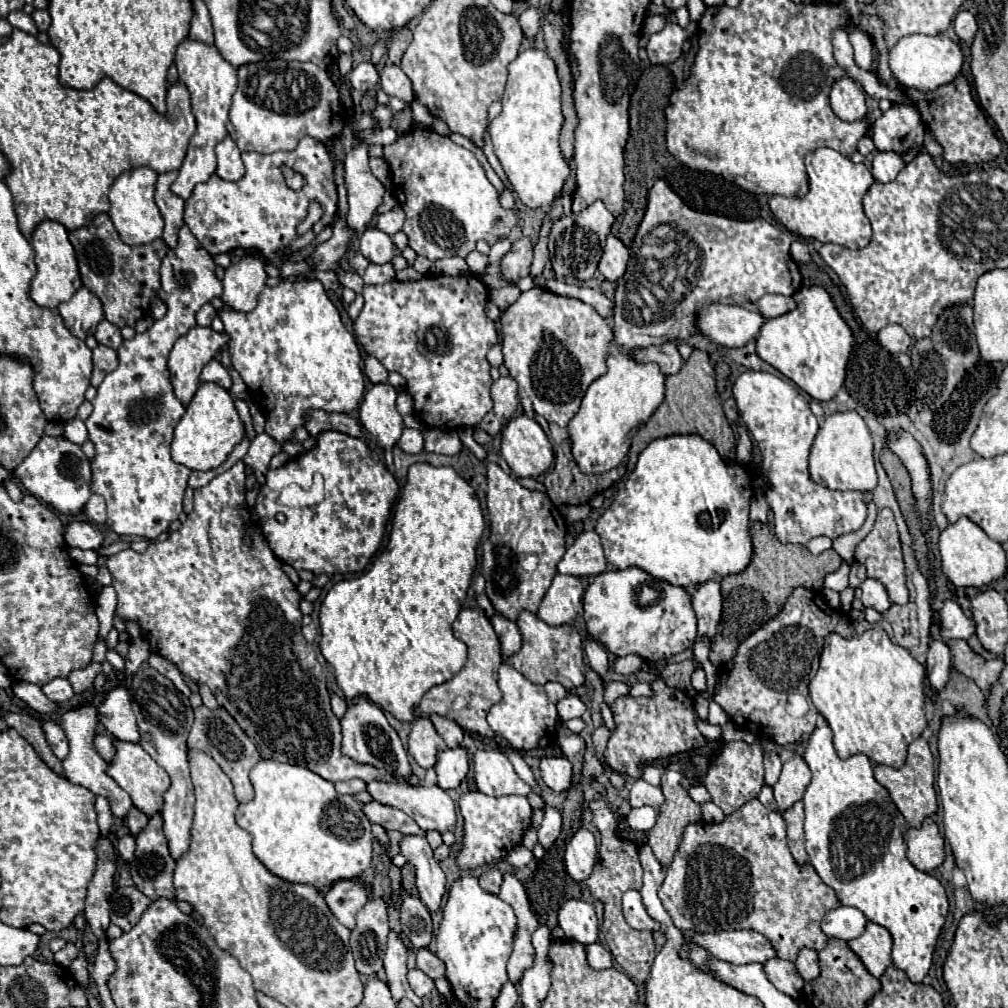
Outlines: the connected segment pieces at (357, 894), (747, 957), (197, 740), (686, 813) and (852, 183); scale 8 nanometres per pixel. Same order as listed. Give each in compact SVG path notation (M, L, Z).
M344 879L344 881L334 883L326 891L324 899L330 911L334 913L334 917L348 929L354 929L356 913L366 905L368 893L358 879Z
M686 931L690 939L702 943L716 959L744 965L744 963L766 963L776 957L772 943L758 931L720 931L720 933L696 933Z
M198 707L198 709L194 709L194 715L196 715L196 719L194 719L194 725L192 725L192 731L188 737L188 747L208 753L234 783L236 799L240 803L248 803L254 797L254 789L248 779L248 773L260 761L260 753L258 753L256 745L246 737L246 733L238 727L238 723L222 707L216 711L212 711L208 707Z
M672 765L664 771L664 777L662 777L662 793L664 793L666 801L664 801L664 805L660 807L660 815L658 815L656 825L654 825L654 827L650 829L650 833L648 833L648 845L652 845L652 851L654 851L656 859L660 861L660 865L662 865L664 869L672 863L672 857L674 857L674 853L676 853L680 841L682 841L682 833L684 833L686 825L696 823L696 821L702 819L700 805L694 803L694 801L688 797L688 793L686 793L686 787L688 787L688 785L690 785L688 779L686 779L682 773L678 773Z
M820 147L806 159L810 187L804 197L782 197L772 195L768 205L774 217L792 233L804 239L816 239L820 243L836 243L848 249L862 249L872 237L870 221L862 211L862 197L874 183L864 163L852 163L842 153Z

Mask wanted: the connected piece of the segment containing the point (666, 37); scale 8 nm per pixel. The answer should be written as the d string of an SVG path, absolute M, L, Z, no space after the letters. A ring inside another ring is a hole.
M666 23L666 27L654 35L650 35L650 41L646 45L648 59L652 63L670 65L682 55L682 41L686 39L688 31L684 31L676 23Z

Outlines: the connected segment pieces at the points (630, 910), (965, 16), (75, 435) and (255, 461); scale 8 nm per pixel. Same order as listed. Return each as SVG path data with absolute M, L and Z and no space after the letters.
M630 891L630 897L626 897L622 905L624 905L626 923L628 923L630 927L640 929L640 931L662 933L662 925L660 925L656 919L652 919L652 917L648 915L640 891Z
M960 11L954 19L954 33L958 35L958 39L964 43L972 43L976 31L978 31L978 27L976 27L974 15L968 11Z
M70 419L66 425L64 425L64 437L76 445L82 445L86 439L88 439L88 431L86 431L86 425L82 419Z
M266 433L256 435L256 437L252 439L250 449L248 449L246 457L244 457L244 463L254 469L256 479L258 479L260 485L264 483L264 475L266 475L266 471L268 471L270 459L272 459L276 453L280 453L280 451L282 451L282 449L276 449L274 439L270 439Z

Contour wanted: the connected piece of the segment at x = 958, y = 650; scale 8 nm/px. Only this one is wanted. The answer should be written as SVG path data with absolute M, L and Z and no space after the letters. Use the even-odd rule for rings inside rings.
M954 641L950 649L954 655L954 667L960 673L964 673L966 677L974 679L976 685L984 693L990 693L992 685L998 681L998 677L1004 669L1004 661L1002 659L984 659L966 641Z

